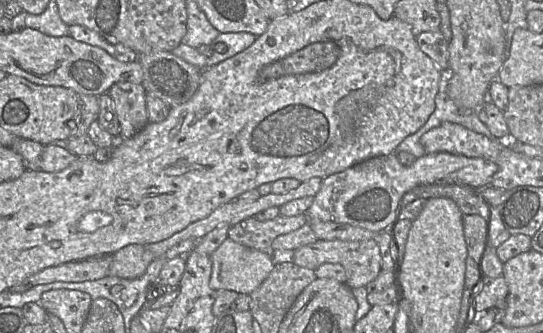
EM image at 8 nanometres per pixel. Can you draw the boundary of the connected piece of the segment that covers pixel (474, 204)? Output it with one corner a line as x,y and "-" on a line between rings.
433,183
414,187
402,197
398,205
398,213
414,200
435,197
452,199
458,205
463,215
480,215
487,221
487,224
490,225
490,205
483,199
478,190
456,183

